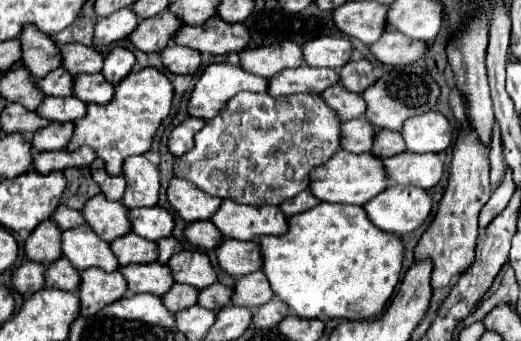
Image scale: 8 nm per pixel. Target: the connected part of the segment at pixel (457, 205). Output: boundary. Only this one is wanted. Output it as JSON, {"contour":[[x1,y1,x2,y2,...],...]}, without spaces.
{"contour":[[461,129,461,135,453,147,453,159,449,169,449,185,439,203,437,215,429,229,421,235,415,247,415,261,431,259,431,287,451,287,453,279,463,275,475,261,475,241,477,241,477,217,481,207,491,197,489,187,489,157,483,155,483,147,475,143,475,135,471,129]]}

